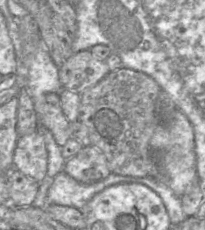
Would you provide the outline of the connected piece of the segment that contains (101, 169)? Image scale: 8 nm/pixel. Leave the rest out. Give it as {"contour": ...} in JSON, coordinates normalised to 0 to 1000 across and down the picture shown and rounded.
{"contour":[[[459,630],[405,635],[371,674],[332,687],[307,743],[420,800],[502,783],[541,752],[512,670]]]}

